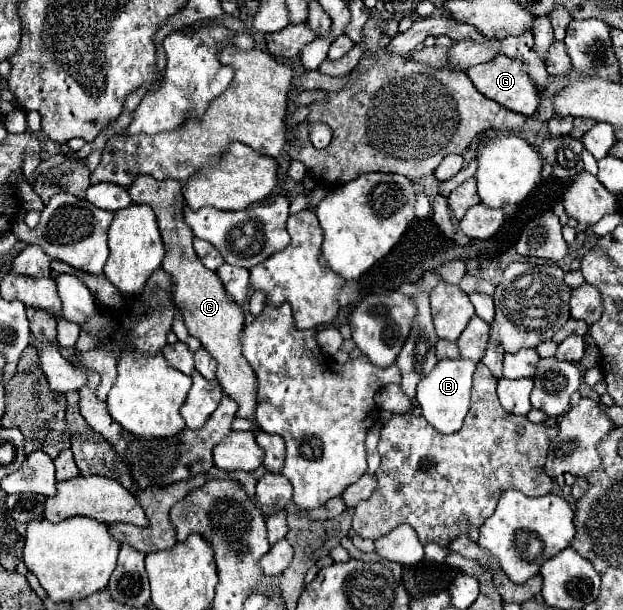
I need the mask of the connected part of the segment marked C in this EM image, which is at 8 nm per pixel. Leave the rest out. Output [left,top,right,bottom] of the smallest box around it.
[129,175,261,435]

